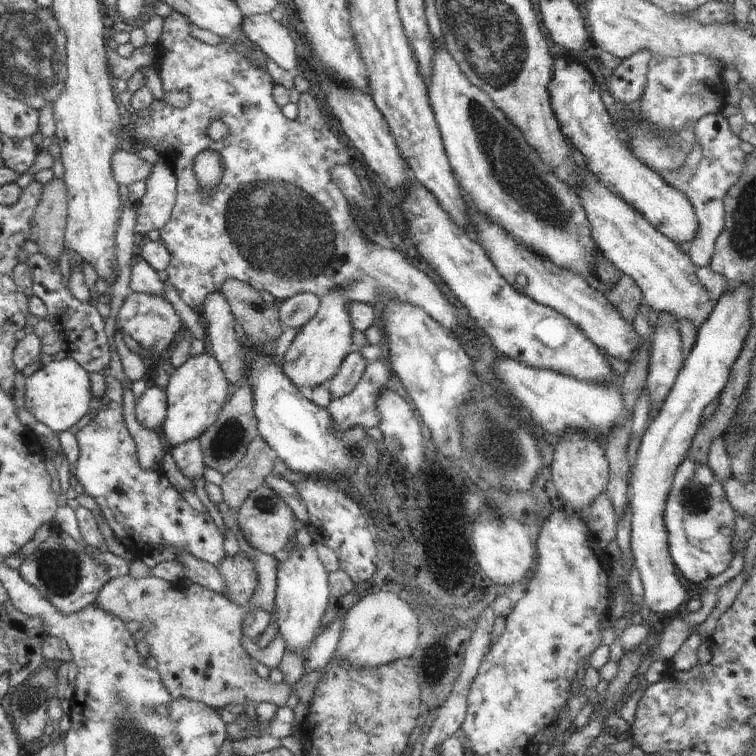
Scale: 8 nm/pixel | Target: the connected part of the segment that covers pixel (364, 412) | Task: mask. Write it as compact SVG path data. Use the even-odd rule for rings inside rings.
M384 360L367 362L364 374L355 389L346 396L332 399L327 411L333 428L341 433L354 427L370 428L378 426L379 412L376 408L377 396L390 386L388 363Z

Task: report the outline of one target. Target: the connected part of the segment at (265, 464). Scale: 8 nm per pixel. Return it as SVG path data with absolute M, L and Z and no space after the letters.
M258 435L248 446L246 456L238 463L238 466L223 476L223 482L220 488L223 494L223 502L232 510L237 510L248 495L260 486L265 484L265 478L271 474L273 461L268 457L268 451L271 446Z

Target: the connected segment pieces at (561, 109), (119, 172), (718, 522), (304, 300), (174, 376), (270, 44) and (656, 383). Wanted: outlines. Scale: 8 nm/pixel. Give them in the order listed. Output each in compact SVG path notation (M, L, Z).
M566 58L553 60L553 75L547 84L551 107L561 131L583 156L587 170L612 193L632 205L658 232L677 245L694 242L699 233L697 216L686 195L669 185L651 168L648 168L632 151L613 123L601 98L601 87L586 64L568 62Z
M118 149L112 155L112 178L119 186L130 186L137 180L145 181L151 173L151 168L150 164L124 149Z
M685 458L675 472L663 512L670 556L682 576L694 584L722 574L735 550L735 510L728 502L724 487L715 480L707 464L698 465Z
M298 293L278 304L279 321L285 330L303 327L318 312L320 297L312 293Z
M209 353L190 357L176 370L171 370L171 377L166 388L168 403L166 418L158 430L167 447L177 447L182 443L197 439L212 426L232 392L219 362Z
M269 14L244 17L242 28L250 41L256 43L262 52L280 68L296 70L296 44L290 32Z
M658 312L658 320L649 348L649 371L644 384L651 410L659 410L685 361L678 319L670 313Z

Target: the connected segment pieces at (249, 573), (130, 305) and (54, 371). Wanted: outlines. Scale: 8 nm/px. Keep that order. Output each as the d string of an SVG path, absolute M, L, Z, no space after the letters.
M238 551L234 556L225 556L216 568L225 582L223 595L236 606L246 606L259 581L255 562L245 552Z
M134 291L124 299L116 318L117 330L123 330L136 340L141 348L148 348L160 356L174 342L183 326L182 320L167 298Z
M68 357L42 365L24 380L24 412L59 434L69 431L76 422L86 416L91 408L91 380L89 374L75 360Z

